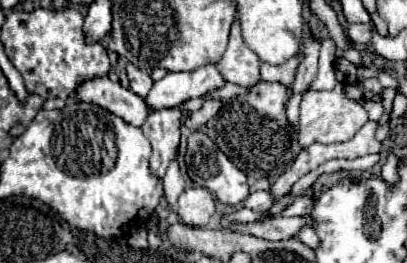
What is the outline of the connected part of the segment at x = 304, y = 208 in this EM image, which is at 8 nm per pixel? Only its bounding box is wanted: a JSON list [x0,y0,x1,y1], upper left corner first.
[281,197,313,217]

